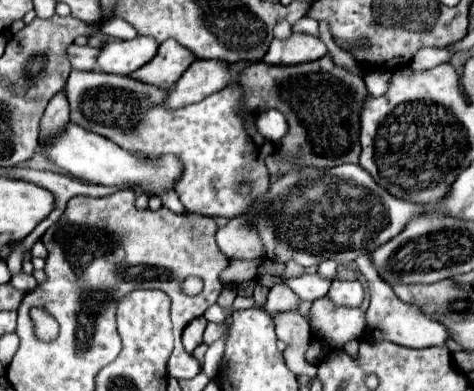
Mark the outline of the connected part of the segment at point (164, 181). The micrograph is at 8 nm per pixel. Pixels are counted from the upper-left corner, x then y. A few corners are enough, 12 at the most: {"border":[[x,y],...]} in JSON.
{"border":[[76,124],[50,138],[46,156],[102,186],[174,190],[178,156],[142,158]]}

